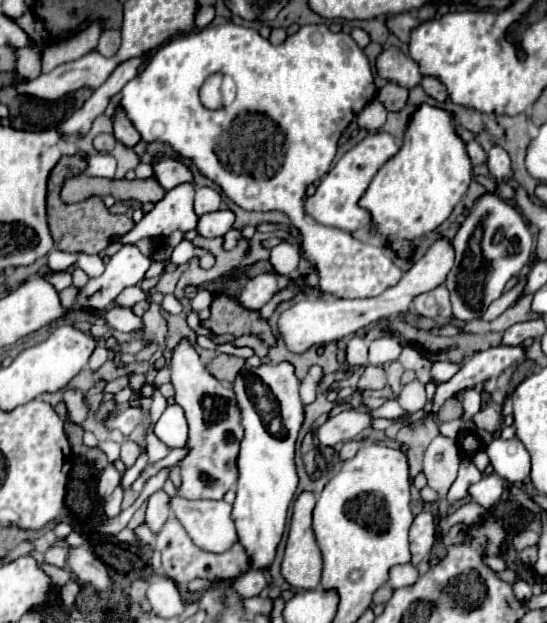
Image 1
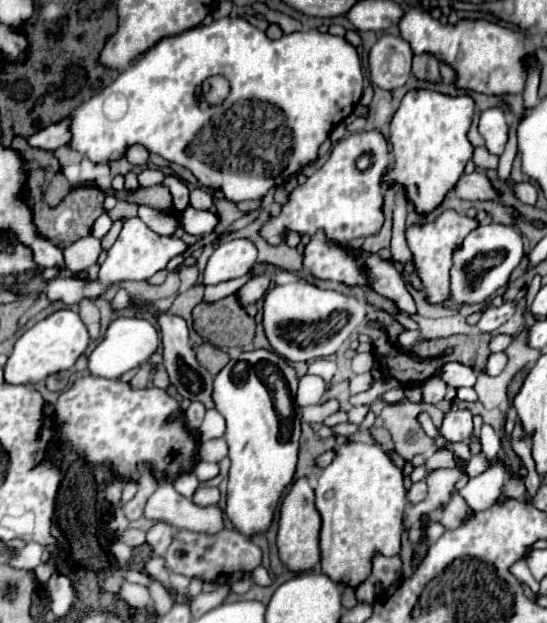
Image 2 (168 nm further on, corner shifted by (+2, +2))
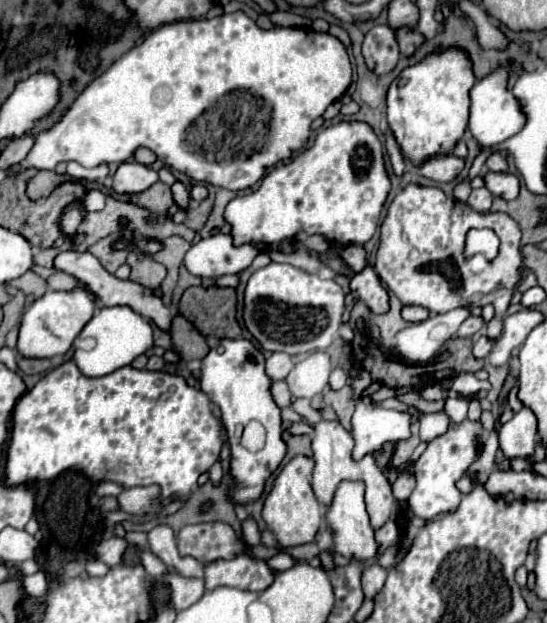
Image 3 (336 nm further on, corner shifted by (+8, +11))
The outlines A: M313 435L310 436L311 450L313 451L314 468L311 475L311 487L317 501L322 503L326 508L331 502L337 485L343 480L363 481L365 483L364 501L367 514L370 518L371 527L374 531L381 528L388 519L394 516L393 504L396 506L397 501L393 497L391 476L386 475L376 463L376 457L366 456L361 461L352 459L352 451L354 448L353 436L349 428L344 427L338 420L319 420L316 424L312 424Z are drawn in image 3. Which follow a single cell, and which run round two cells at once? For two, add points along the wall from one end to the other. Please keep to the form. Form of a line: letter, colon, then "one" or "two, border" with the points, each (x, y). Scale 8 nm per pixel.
A: one

